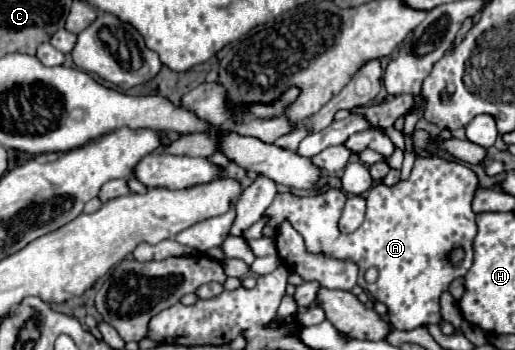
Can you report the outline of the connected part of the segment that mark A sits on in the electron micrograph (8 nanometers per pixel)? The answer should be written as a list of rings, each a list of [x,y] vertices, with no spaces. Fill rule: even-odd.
[[[431,153],[427,157],[417,157],[415,159],[411,177],[407,181],[399,181],[391,187],[383,185],[383,183],[375,183],[369,189],[369,195],[367,195],[365,221],[359,229],[355,229],[349,235],[343,235],[337,229],[337,221],[341,217],[341,211],[343,211],[345,199],[347,199],[341,189],[331,189],[323,195],[309,195],[309,197],[295,197],[291,193],[279,193],[265,213],[271,217],[269,225],[273,229],[277,229],[283,219],[289,219],[293,223],[293,227],[303,235],[305,245],[311,253],[321,251],[329,257],[355,261],[359,265],[357,283],[369,295],[373,295],[373,299],[383,301],[387,305],[387,309],[389,309],[387,317],[389,317],[391,325],[395,329],[415,329],[415,327],[421,327],[421,325],[441,321],[439,295],[443,291],[447,291],[447,287],[453,279],[463,277],[469,271],[469,267],[473,265],[473,239],[477,235],[477,223],[475,223],[477,215],[473,213],[471,203],[473,203],[473,195],[475,195],[477,189],[479,189],[477,173],[471,171],[465,163],[445,159],[445,157],[439,157],[439,155]],[[457,245],[461,245],[465,249],[465,259],[461,261],[459,267],[453,267],[445,259],[445,255],[447,255],[447,251],[451,251]],[[371,267],[377,269],[377,279],[373,283],[367,283],[365,273]]]

